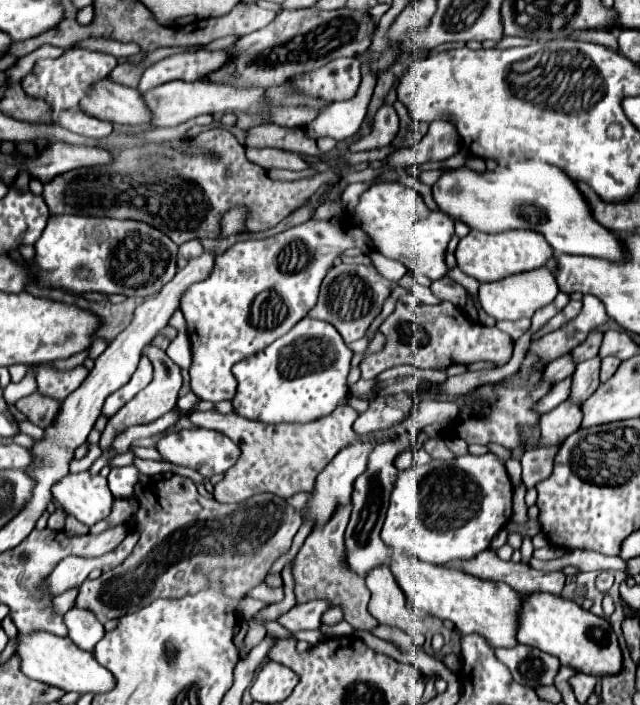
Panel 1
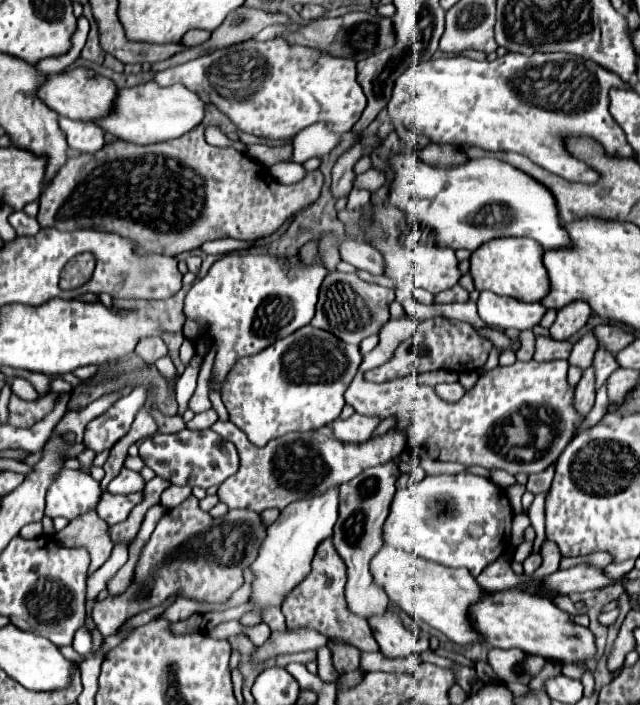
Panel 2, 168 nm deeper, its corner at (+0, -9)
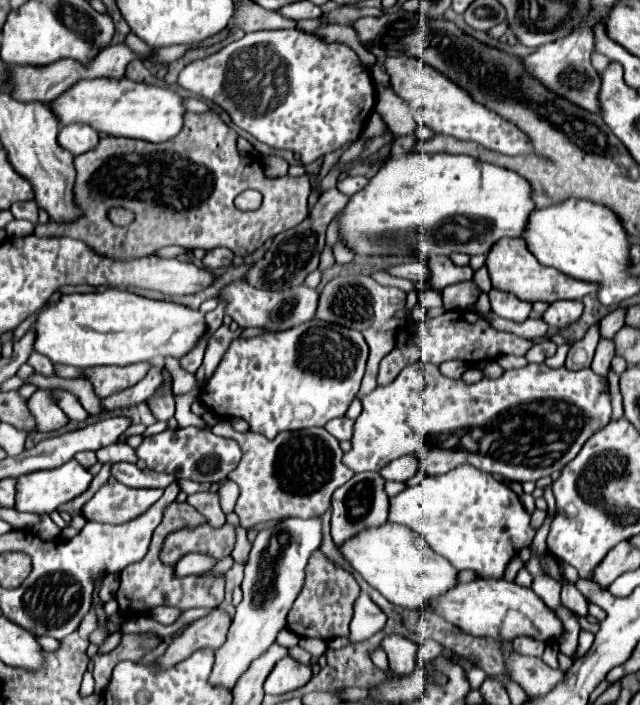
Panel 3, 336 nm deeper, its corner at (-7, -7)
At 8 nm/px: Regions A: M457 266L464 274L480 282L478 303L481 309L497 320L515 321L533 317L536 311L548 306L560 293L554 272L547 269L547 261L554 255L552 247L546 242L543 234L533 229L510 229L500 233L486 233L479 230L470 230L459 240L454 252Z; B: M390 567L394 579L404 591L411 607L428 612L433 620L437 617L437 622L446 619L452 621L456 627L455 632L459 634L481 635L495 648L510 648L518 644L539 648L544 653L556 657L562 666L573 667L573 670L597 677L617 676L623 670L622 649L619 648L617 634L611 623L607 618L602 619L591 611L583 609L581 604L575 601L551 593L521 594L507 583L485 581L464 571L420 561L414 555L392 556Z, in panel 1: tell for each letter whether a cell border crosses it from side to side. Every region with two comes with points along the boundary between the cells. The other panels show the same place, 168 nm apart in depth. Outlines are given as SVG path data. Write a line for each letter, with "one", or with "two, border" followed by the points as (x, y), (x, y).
A: two, border (545, 266), (538, 266), (509, 274), (496, 280), (480, 283)
B: two, border (524, 594), (516, 630), (518, 643)

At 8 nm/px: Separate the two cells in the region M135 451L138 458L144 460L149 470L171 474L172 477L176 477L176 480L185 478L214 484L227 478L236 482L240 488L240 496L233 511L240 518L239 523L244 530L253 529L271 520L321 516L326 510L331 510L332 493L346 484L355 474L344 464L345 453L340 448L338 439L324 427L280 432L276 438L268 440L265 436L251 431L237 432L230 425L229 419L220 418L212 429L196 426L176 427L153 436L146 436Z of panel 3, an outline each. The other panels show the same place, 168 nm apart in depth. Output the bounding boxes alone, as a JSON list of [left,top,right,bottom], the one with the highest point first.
[[212,418,355,530],[135,427,243,484]]

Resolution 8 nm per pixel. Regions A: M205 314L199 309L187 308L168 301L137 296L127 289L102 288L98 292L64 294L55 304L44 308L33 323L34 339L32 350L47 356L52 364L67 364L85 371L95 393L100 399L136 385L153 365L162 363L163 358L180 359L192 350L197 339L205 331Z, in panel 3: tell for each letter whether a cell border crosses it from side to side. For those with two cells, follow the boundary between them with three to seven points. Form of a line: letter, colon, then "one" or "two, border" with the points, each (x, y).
A: two, border (153, 364), (139, 361), (125, 365), (100, 365), (84, 370)

